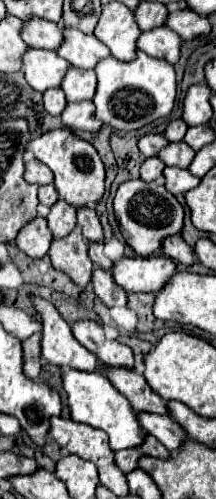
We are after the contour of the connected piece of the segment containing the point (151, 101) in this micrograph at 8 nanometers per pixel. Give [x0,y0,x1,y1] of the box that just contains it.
[93,51,177,131]

